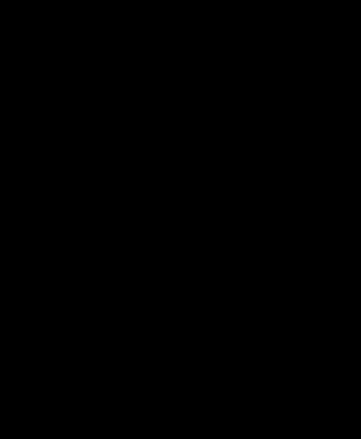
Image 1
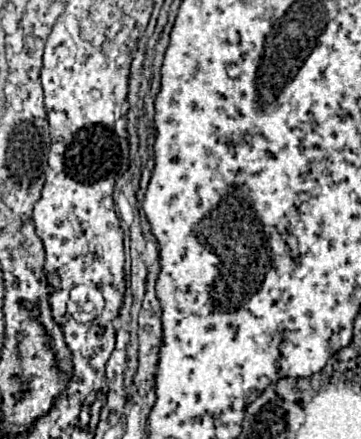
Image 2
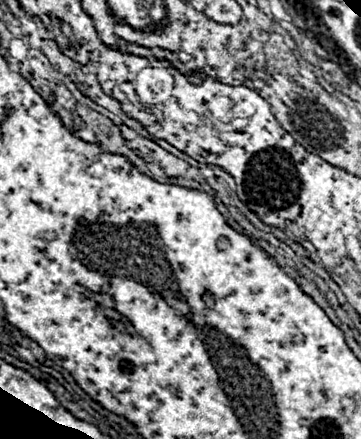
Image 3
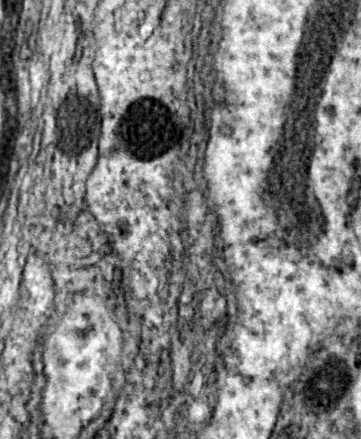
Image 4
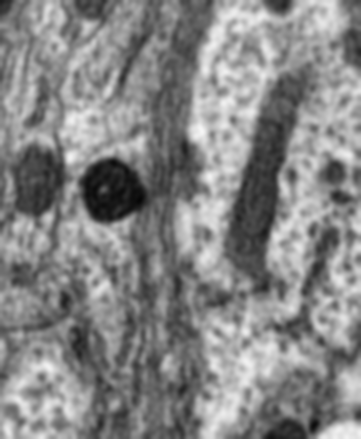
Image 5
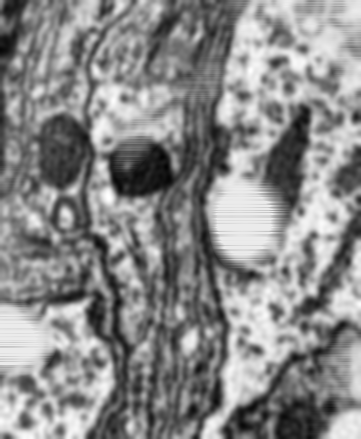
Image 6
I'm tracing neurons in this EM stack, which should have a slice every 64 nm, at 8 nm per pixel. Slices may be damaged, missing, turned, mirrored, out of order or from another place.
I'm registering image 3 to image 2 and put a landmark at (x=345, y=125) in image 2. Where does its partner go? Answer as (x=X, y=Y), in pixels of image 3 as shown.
(x=154, y=400)

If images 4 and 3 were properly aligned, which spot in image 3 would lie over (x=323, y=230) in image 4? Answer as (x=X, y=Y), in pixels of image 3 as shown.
(x=83, y=261)

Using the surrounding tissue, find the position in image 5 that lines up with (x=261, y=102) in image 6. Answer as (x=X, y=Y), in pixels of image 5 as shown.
(x=234, y=119)

